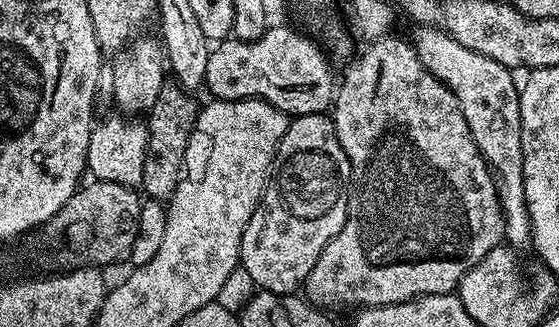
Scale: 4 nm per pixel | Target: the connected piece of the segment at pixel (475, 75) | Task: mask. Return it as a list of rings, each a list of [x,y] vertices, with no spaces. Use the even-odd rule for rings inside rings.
[[[420,25],[413,31],[415,33],[414,37],[412,36],[412,44],[418,53],[419,59],[422,60],[427,71],[432,75],[436,75],[436,79],[440,79],[440,83],[444,83],[448,87],[448,91],[452,91],[452,95],[456,95],[456,103],[460,103],[460,111],[464,111],[464,119],[468,123],[468,131],[472,131],[472,139],[476,139],[476,147],[480,147],[480,155],[488,163],[488,167],[498,183],[498,198],[500,199],[500,207],[504,215],[505,244],[515,251],[523,251],[522,249],[529,250],[533,246],[534,240],[532,239],[532,219],[528,219],[528,203],[524,203],[524,143],[522,142],[522,128],[520,127],[520,99],[518,98],[520,89],[516,81],[514,85],[515,74],[508,66],[498,63],[495,59],[490,59],[478,51],[472,51],[468,47],[456,43],[456,39],[449,37],[449,34],[443,28],[432,25]]]

